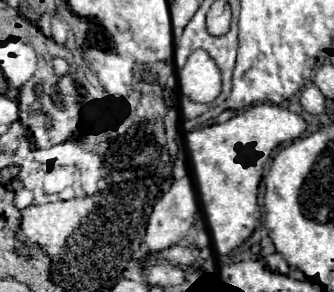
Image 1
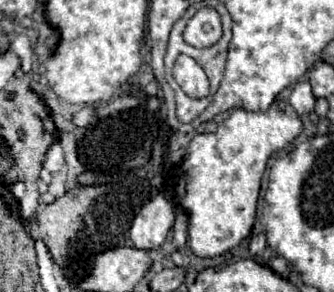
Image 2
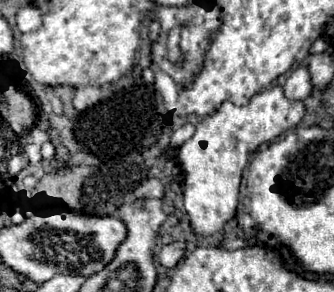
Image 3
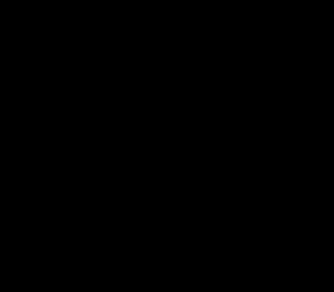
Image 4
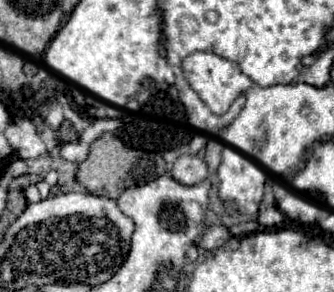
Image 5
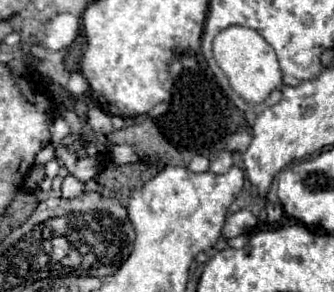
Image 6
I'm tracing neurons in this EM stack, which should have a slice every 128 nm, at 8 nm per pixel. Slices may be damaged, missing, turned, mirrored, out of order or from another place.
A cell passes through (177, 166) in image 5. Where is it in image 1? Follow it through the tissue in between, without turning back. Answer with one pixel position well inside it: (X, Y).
(172, 217)

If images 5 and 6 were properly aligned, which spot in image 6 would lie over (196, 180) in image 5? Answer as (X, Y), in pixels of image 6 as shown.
(214, 178)

